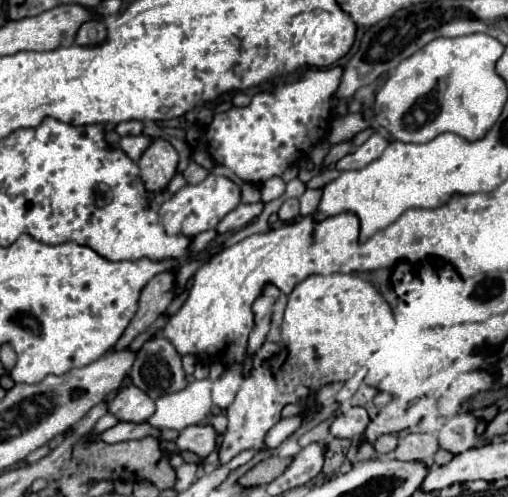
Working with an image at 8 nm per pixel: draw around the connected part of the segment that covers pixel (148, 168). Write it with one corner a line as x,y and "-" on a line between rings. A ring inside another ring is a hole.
152,139
150,147
142,153
138,167
140,177
148,191
160,191
174,177
178,165
178,151
166,139

